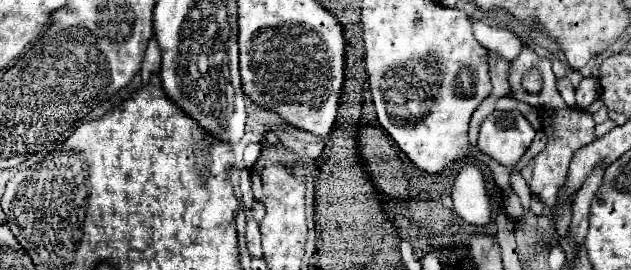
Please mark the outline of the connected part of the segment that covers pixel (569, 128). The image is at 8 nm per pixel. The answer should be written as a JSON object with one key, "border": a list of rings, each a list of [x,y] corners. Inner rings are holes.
{"border":[[[526,45],[522,49],[522,53],[518,55],[518,59],[512,61],[512,65],[510,65],[510,85],[512,85],[512,97],[516,97],[520,101],[526,101],[528,105],[532,105],[536,109],[542,109],[542,113],[544,113],[542,119],[544,119],[544,131],[548,135],[548,145],[546,145],[546,149],[540,155],[534,157],[534,175],[532,175],[532,181],[530,181],[530,191],[540,201],[544,201],[548,207],[556,205],[556,193],[558,193],[560,185],[564,185],[564,181],[566,181],[568,163],[570,163],[574,151],[578,151],[580,147],[584,147],[584,145],[594,141],[594,119],[592,119],[590,113],[584,113],[584,111],[580,111],[576,107],[568,107],[564,103],[564,99],[560,97],[558,87],[556,87],[556,75],[552,71],[550,59],[538,57]],[[530,69],[536,69],[542,75],[542,89],[538,93],[528,93],[522,87],[522,77]]]}

